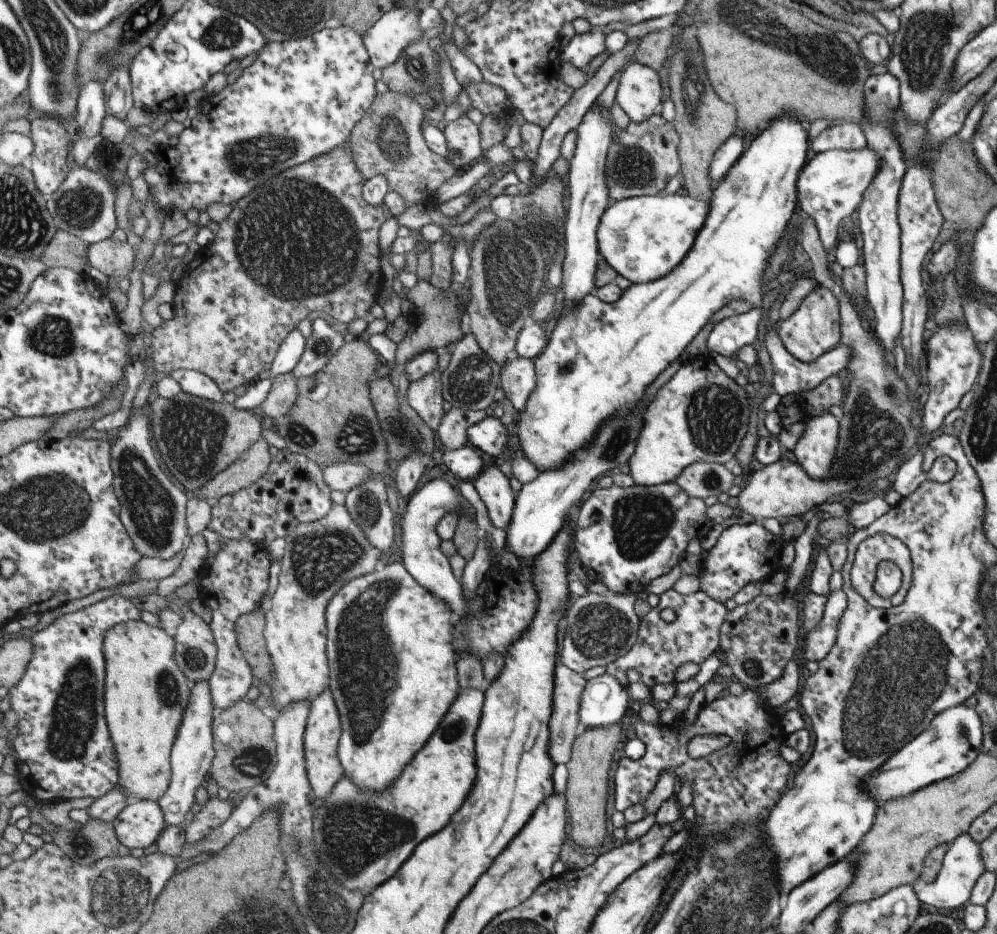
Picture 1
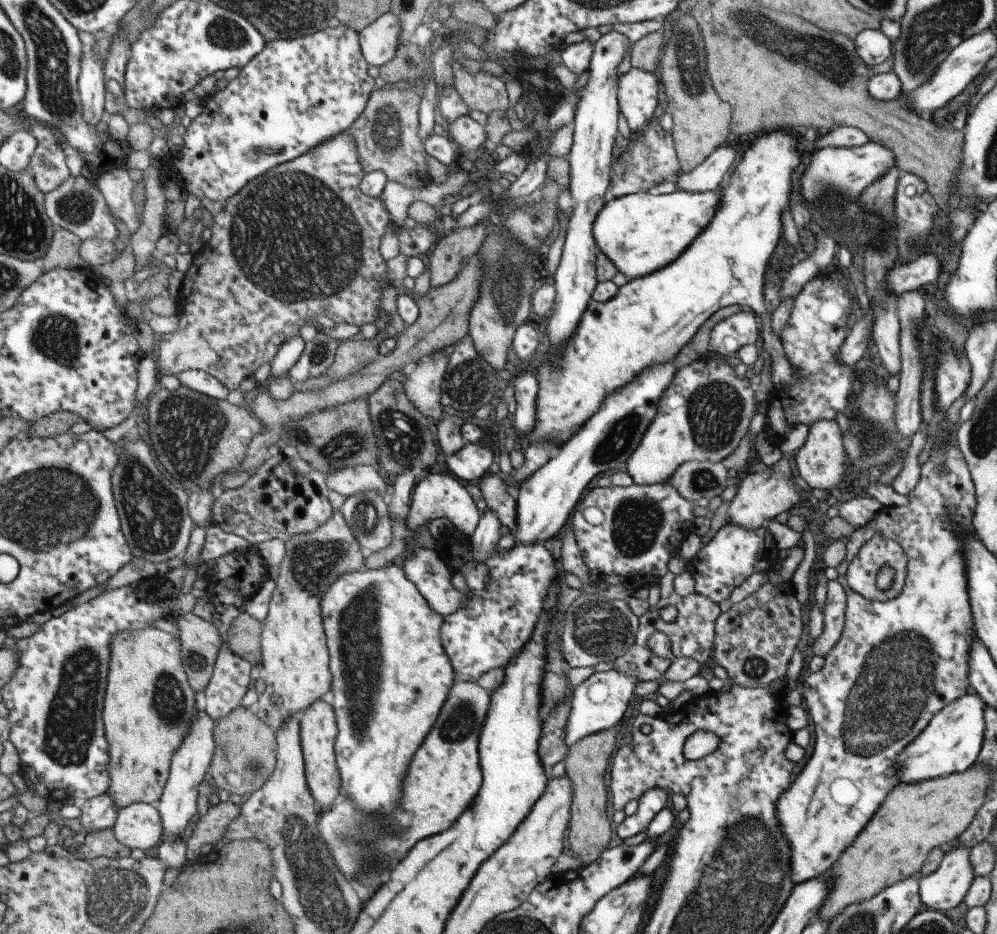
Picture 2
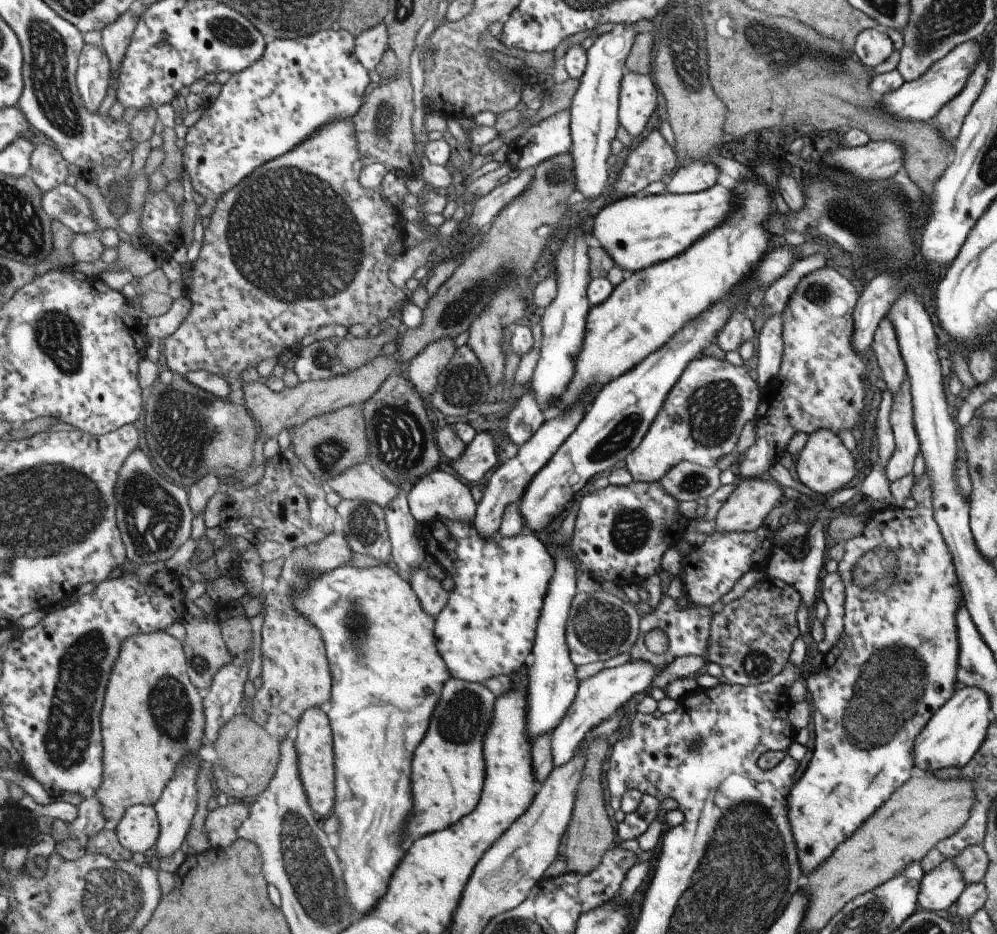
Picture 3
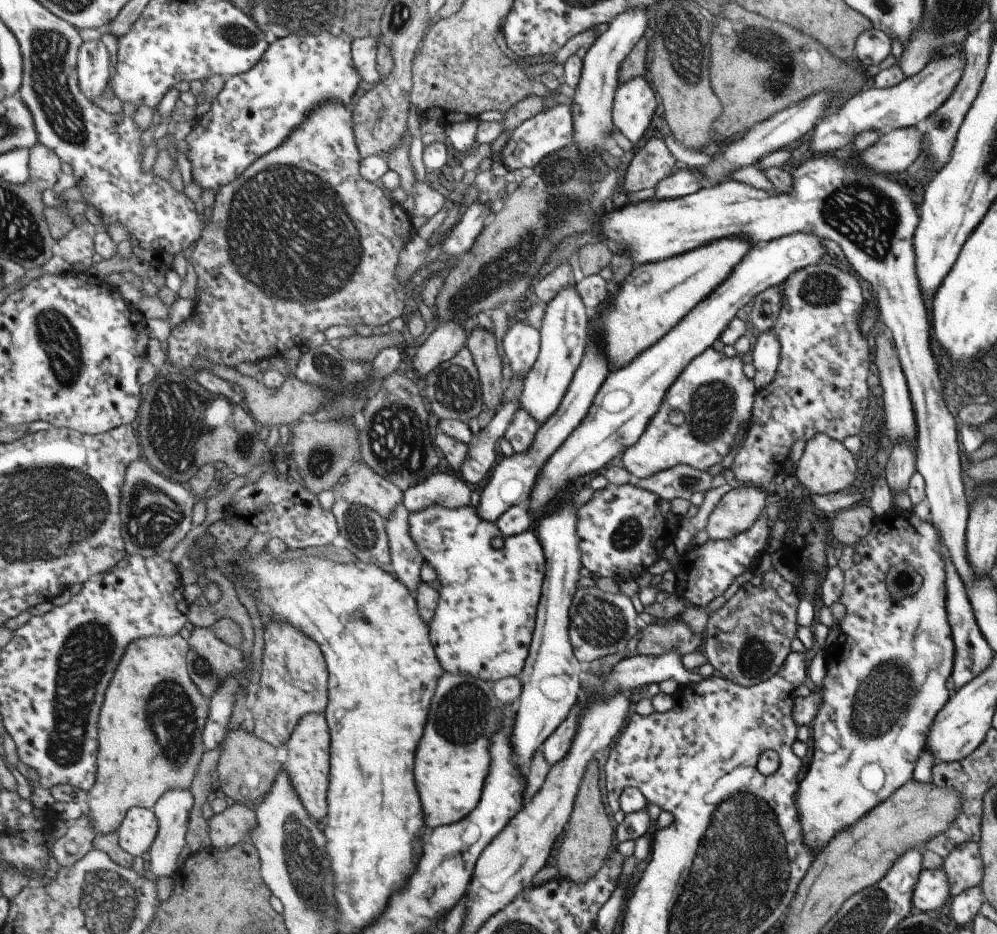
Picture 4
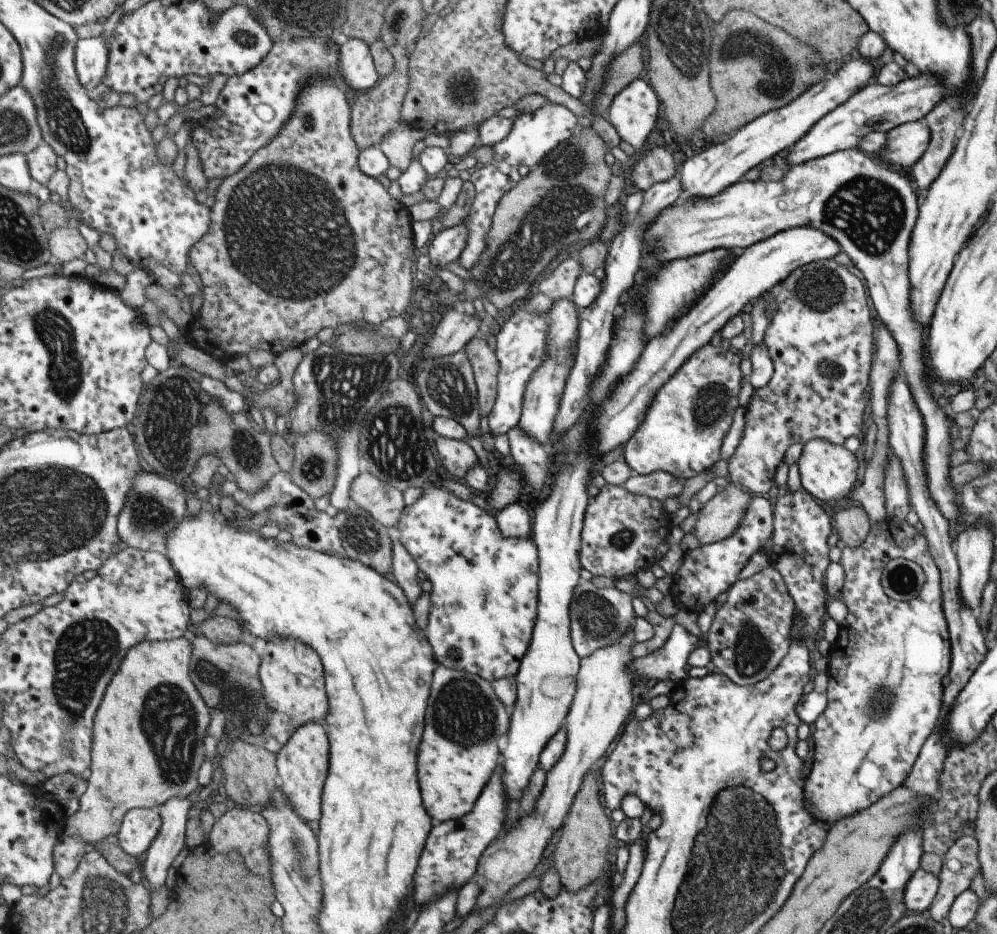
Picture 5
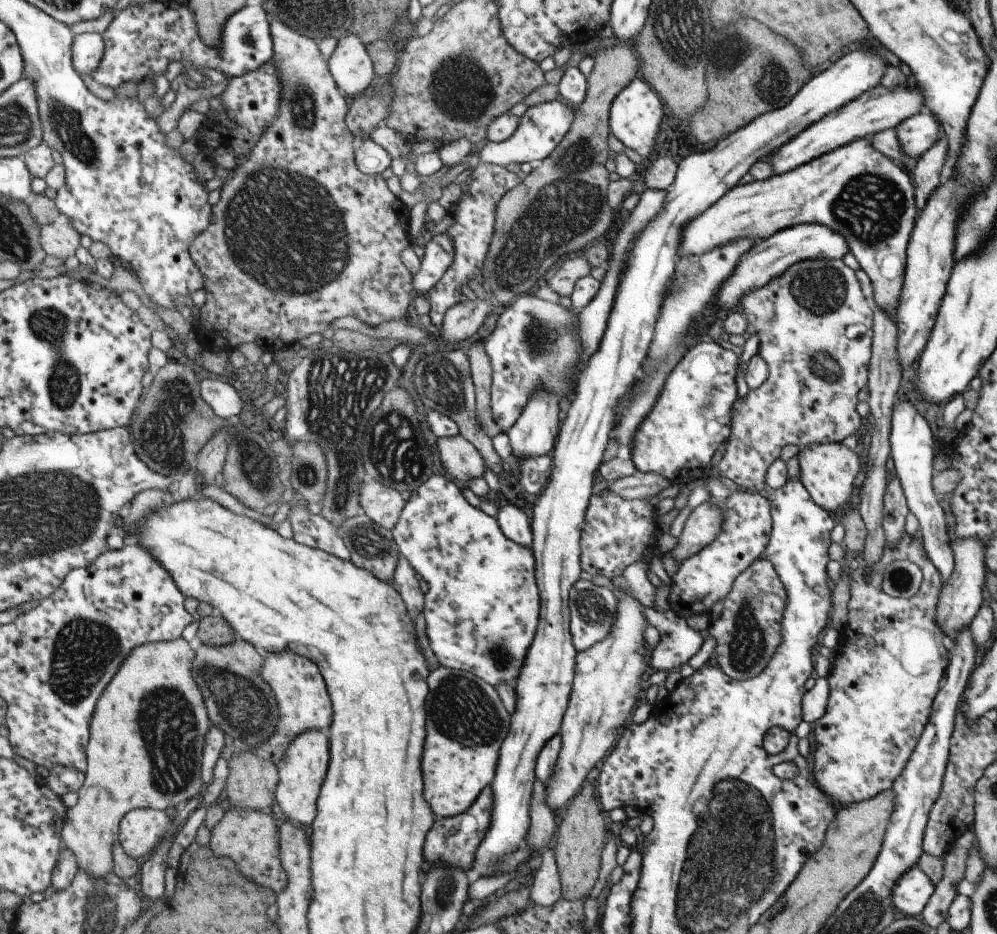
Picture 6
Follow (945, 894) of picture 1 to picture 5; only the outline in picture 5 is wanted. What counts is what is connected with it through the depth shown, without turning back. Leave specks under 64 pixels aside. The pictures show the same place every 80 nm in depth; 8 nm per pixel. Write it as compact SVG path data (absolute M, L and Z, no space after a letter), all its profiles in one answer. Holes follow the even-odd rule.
M919 868L911 874L911 878L907 880L907 884L903 886L903 906L905 910L911 912L920 912L925 915L931 900L937 894L939 879L934 874L929 874L925 870Z

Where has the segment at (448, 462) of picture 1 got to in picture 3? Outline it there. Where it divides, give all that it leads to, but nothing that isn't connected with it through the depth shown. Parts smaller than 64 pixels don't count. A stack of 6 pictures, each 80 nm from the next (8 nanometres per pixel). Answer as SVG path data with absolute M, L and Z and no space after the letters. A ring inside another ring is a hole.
M487 435L477 438L467 448L462 458L452 463L452 468L467 482L481 482L481 478L491 472L493 466L498 467L500 456L498 446Z

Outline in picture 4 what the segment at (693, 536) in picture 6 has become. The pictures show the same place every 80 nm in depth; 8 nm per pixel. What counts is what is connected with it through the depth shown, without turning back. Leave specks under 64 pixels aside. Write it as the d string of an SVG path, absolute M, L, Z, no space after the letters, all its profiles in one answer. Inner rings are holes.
M755 486L733 488L721 496L703 528L711 540L729 539L751 528L765 507L765 491Z

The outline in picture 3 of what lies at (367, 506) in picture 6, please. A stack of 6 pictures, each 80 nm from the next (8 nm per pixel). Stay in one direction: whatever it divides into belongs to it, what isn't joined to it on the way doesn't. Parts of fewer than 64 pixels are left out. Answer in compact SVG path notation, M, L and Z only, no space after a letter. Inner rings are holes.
M369 462L356 465L341 476L333 478L328 483L328 488L335 490L342 499L367 500L379 504L383 509L402 491L399 485L390 482Z

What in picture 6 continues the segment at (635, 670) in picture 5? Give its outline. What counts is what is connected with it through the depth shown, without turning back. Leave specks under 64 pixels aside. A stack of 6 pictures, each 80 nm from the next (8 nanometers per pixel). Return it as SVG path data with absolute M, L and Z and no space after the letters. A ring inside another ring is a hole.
M643 608L643 614L660 637L651 651L650 673L665 676L669 670L687 664L691 656L699 651L703 639L698 631L686 625L686 618L677 616L670 609L656 612L653 608Z

